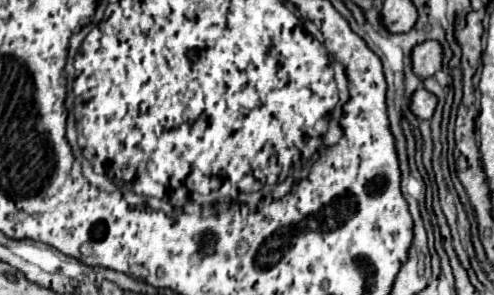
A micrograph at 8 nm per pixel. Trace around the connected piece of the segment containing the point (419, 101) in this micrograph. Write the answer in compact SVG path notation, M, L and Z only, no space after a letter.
M424 88L416 90L412 96L412 104L410 104L412 112L420 118L420 120L430 120L434 110L436 110L436 96Z

